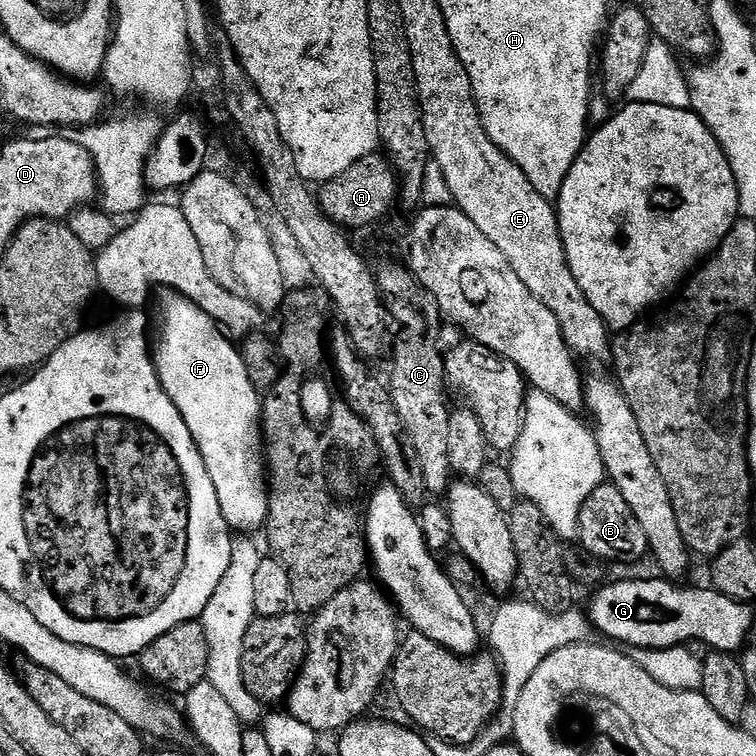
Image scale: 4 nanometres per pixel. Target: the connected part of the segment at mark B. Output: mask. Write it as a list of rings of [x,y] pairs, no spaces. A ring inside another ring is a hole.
[[[610,482],[599,484],[594,494],[586,498],[578,518],[578,544],[583,551],[594,554],[600,560],[613,560],[616,564],[632,564],[649,555],[646,533],[638,518],[634,518],[634,510],[626,506],[626,498],[622,498]]]

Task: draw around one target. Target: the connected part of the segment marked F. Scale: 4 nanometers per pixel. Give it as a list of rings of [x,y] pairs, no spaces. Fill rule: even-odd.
[[[165,291],[160,300],[160,341],[154,344],[156,373],[166,394],[178,406],[202,458],[210,470],[210,482],[218,490],[222,518],[236,534],[252,534],[255,528],[263,529],[268,522],[268,482],[266,461],[260,426],[261,393],[250,382],[240,349],[229,340],[215,322],[194,302],[177,292]]]

